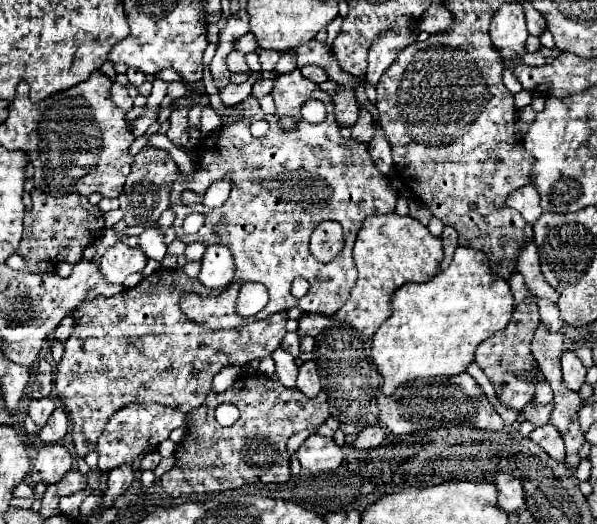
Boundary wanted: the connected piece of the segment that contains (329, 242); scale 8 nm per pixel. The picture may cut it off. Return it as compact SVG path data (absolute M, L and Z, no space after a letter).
M323 221L321 225L315 227L309 243L309 251L315 259L323 261L333 261L343 247L343 229L337 221Z

